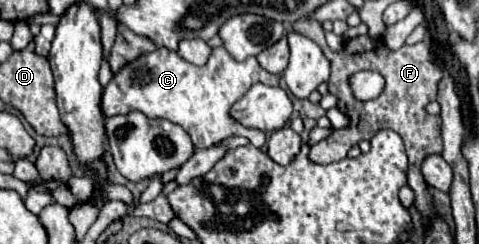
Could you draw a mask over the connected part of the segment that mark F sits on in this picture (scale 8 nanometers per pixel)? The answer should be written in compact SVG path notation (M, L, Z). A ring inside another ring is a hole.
M313 18L297 20L293 24L293 30L307 36L307 38L311 38L313 42L317 42L319 48L323 50L323 54L327 56L327 60L331 62L329 92L339 98L337 108L349 118L347 128L335 130L329 138L325 138L321 142L317 142L315 146L311 146L309 160L317 162L317 164L329 164L329 162L343 160L347 156L349 148L353 144L359 144L359 140L369 140L373 134L377 134L383 128L395 130L405 142L408 158L407 179L408 185L415 192L415 204L423 214L431 214L431 208L429 208L431 198L429 198L423 174L419 170L425 156L439 154L443 150L443 146L441 146L441 118L431 116L425 110L425 104L429 104L429 102L433 102L437 98L437 86L439 86L439 82L443 78L443 70L433 58L431 42L425 40L421 44L403 46L397 52L389 52L383 46L381 40L369 40L367 36L357 36L353 40L347 40L345 50L341 54L337 54L337 52L329 50L327 42L325 42L325 32L323 32L323 28L321 28L321 24L317 20L313 20ZM361 70L373 70L373 72L379 72L385 78L385 88L383 88L381 96L377 96L375 100L361 102L351 92L349 78L355 72L361 72Z

